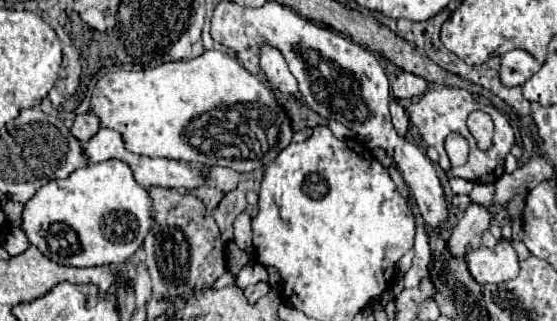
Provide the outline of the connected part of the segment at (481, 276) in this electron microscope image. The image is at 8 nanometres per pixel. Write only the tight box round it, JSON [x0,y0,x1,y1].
[466,241,518,283]

